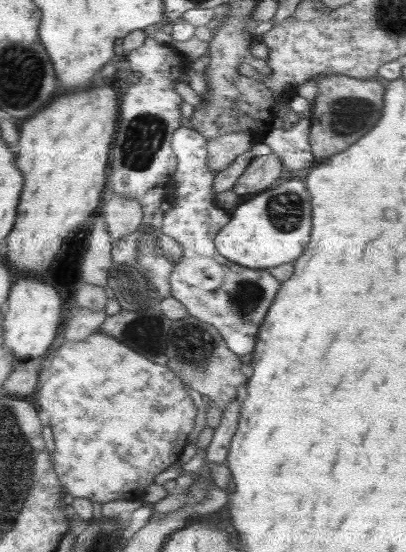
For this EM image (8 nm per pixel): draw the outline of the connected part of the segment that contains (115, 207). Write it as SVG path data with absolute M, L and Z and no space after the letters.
M112 195L100 211L105 217L109 236L115 241L135 232L143 218L141 203L123 195Z

